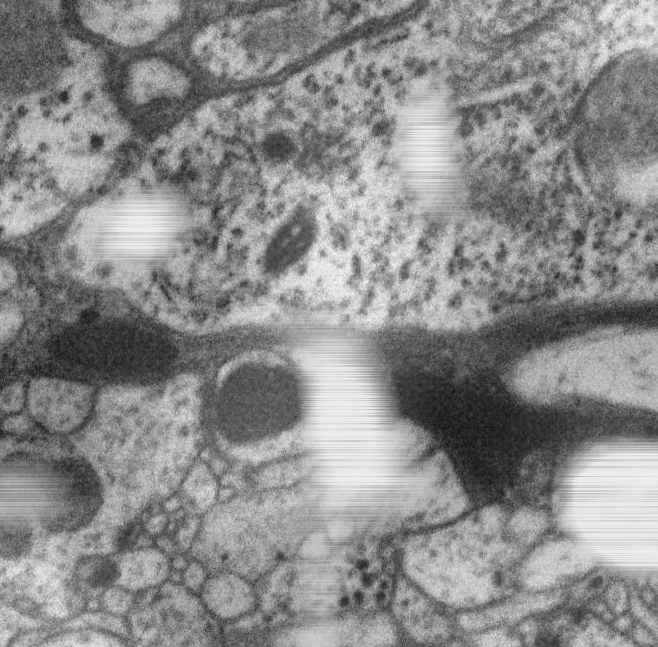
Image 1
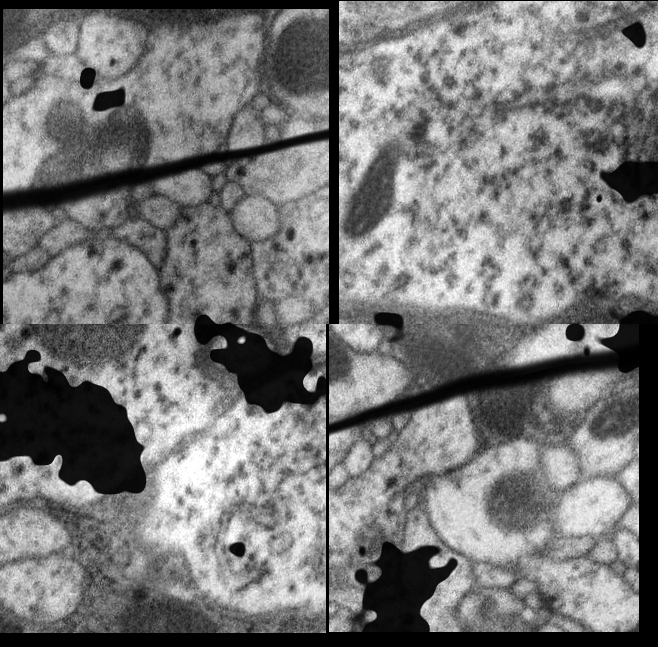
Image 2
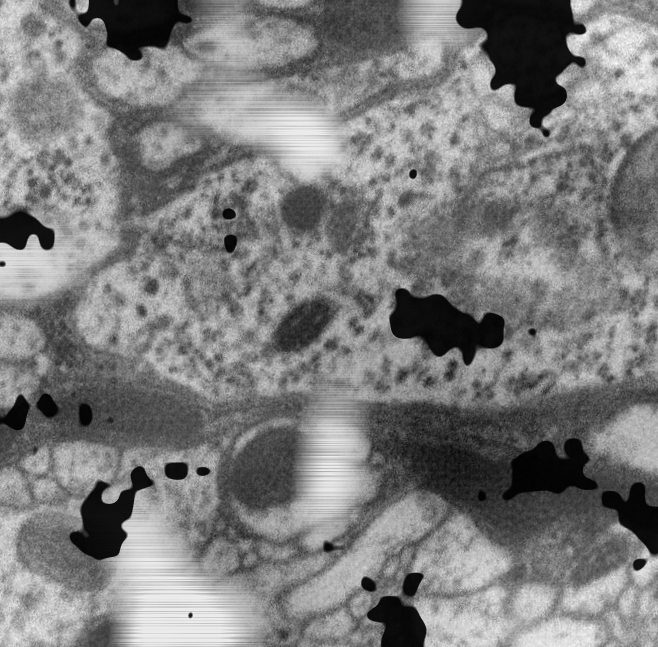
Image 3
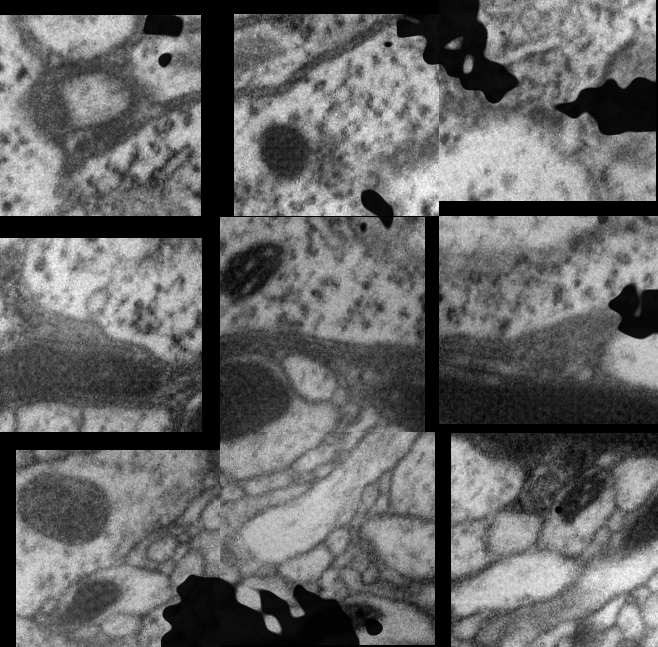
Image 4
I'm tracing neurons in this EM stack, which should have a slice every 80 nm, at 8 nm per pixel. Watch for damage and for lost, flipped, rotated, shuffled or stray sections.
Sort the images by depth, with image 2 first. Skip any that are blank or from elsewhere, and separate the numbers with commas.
2, 1, 3, 4

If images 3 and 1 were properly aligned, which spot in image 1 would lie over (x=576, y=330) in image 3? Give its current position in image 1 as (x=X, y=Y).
(x=551, y=257)

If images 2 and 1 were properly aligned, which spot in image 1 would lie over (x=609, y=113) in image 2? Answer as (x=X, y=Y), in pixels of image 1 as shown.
(x=530, y=124)

